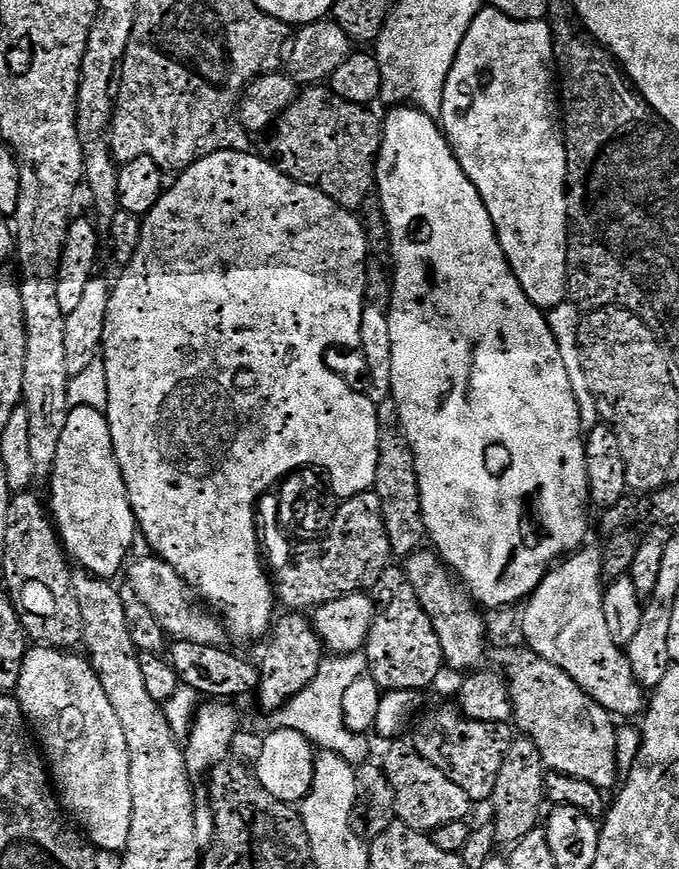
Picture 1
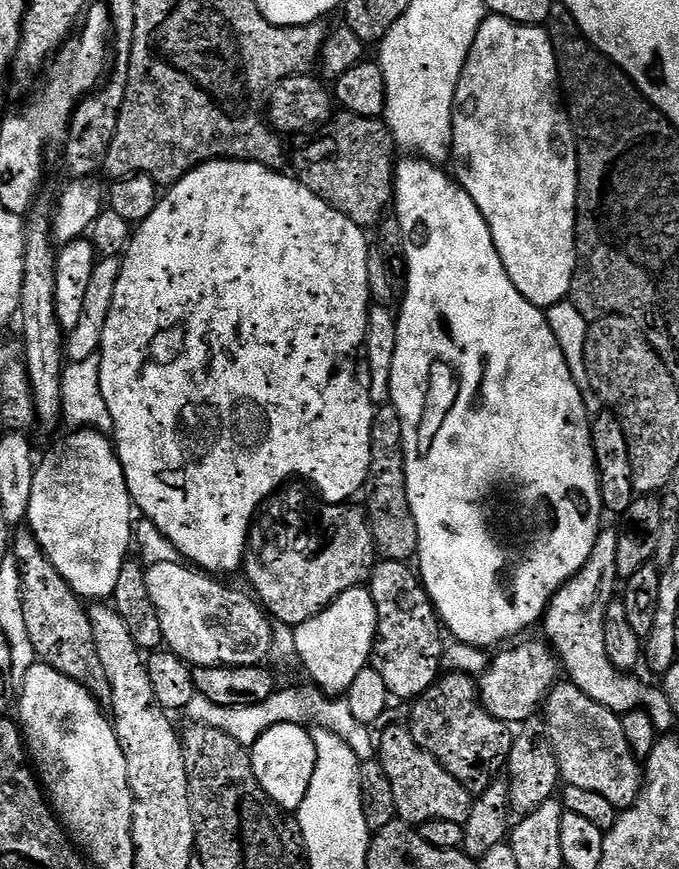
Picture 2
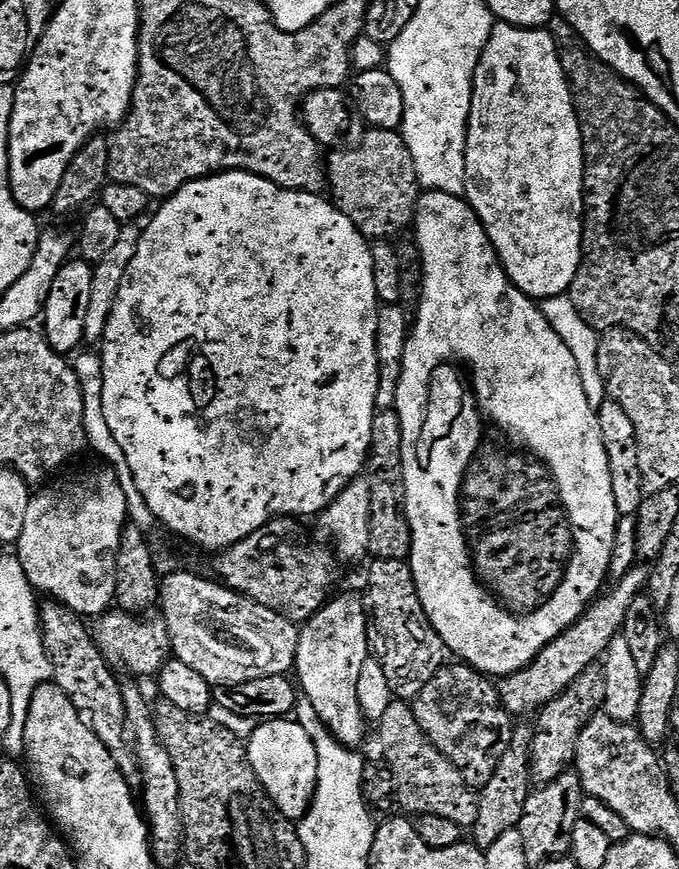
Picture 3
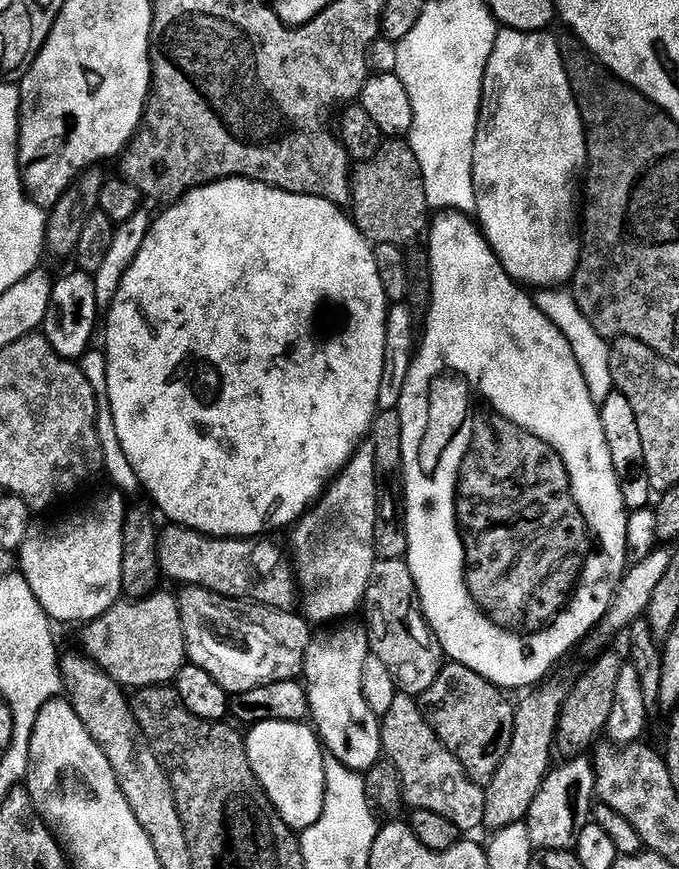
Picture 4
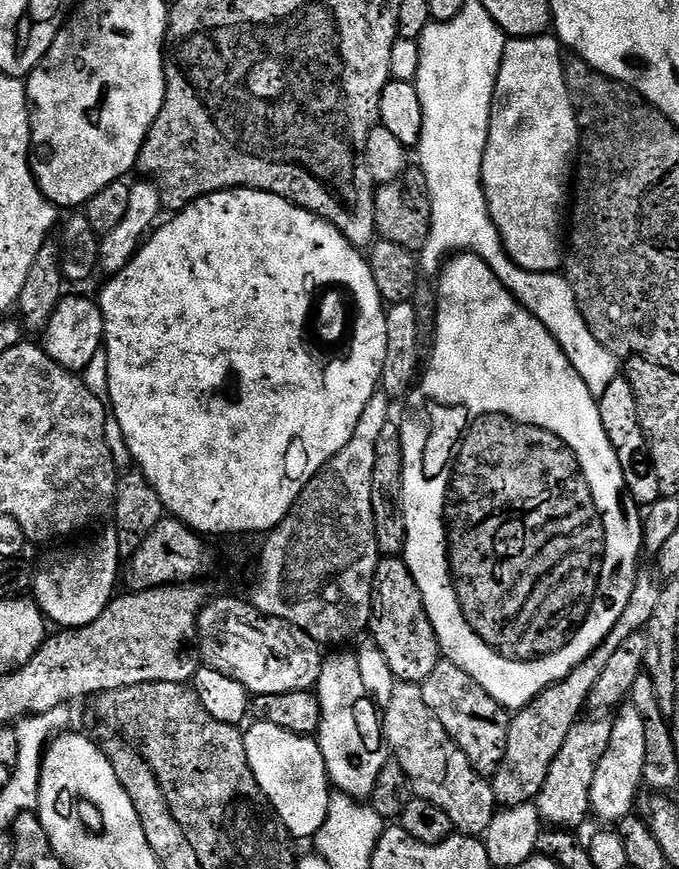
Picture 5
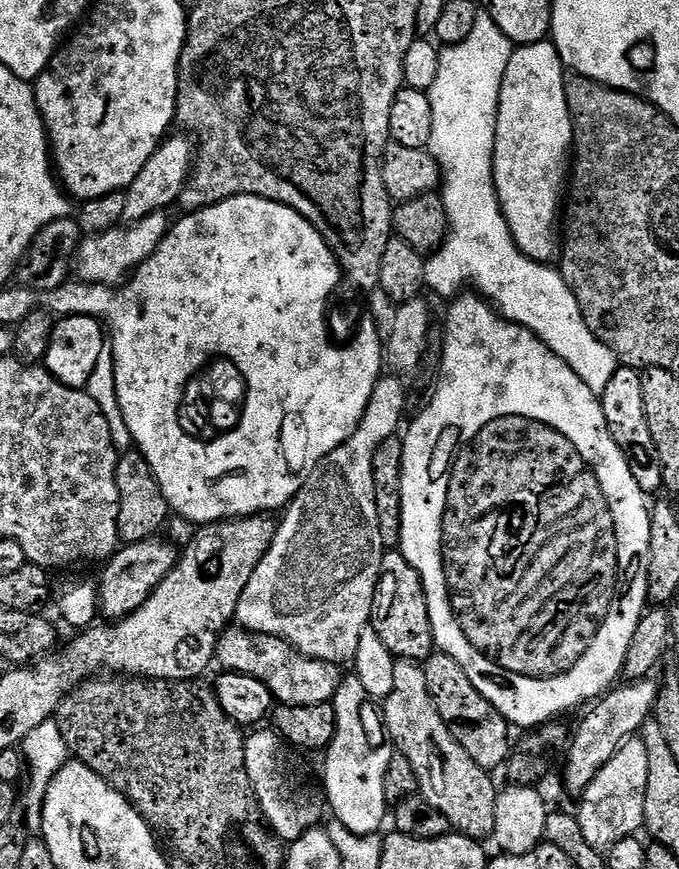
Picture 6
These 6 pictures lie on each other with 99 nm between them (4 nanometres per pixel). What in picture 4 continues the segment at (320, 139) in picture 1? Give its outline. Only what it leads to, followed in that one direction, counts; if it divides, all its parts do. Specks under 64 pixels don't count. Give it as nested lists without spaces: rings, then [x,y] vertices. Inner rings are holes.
[[[389,143],[376,159],[355,165],[350,212],[356,227],[373,245],[392,243],[407,246],[425,235],[430,224],[426,186],[422,166],[418,166],[418,158],[407,143]]]

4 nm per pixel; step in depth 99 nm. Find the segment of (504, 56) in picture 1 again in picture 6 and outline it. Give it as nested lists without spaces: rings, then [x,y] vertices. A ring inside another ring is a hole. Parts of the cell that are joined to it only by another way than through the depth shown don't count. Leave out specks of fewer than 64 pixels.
[[[547,39],[536,44],[521,44],[513,51],[510,66],[506,66],[506,74],[502,78],[492,159],[498,202],[516,248],[531,260],[549,266],[559,261],[562,251],[562,197],[566,192],[572,152],[572,119],[566,102],[565,75],[566,69],[555,43]]]

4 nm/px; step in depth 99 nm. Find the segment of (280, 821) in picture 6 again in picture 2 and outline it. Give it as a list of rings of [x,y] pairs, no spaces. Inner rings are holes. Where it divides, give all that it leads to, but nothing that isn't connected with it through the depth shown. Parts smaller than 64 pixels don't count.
[[[275,724],[250,748],[252,769],[262,790],[276,805],[292,814],[302,806],[315,768],[315,744],[307,727],[298,724]]]

